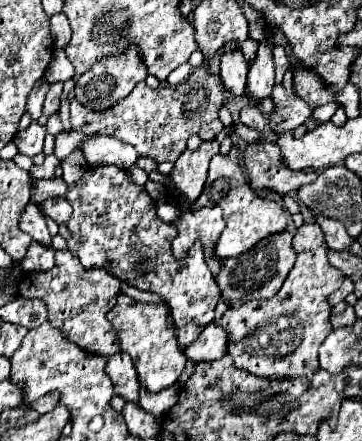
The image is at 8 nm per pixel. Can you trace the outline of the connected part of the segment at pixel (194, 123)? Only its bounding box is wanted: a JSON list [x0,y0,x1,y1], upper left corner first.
[70,69,228,163]

